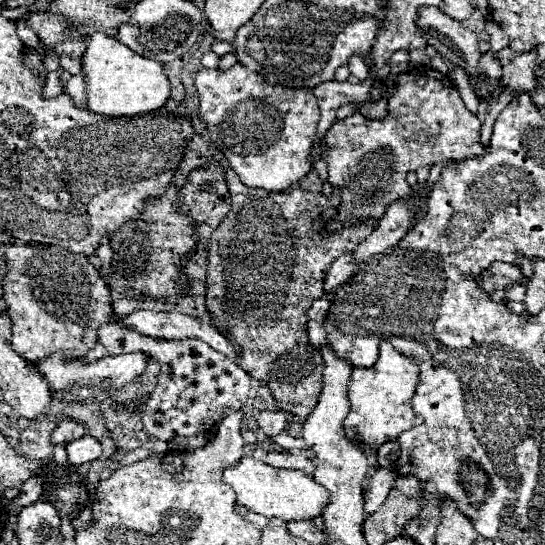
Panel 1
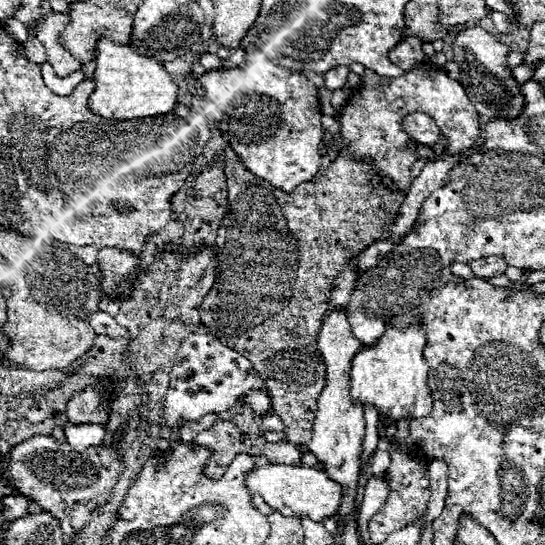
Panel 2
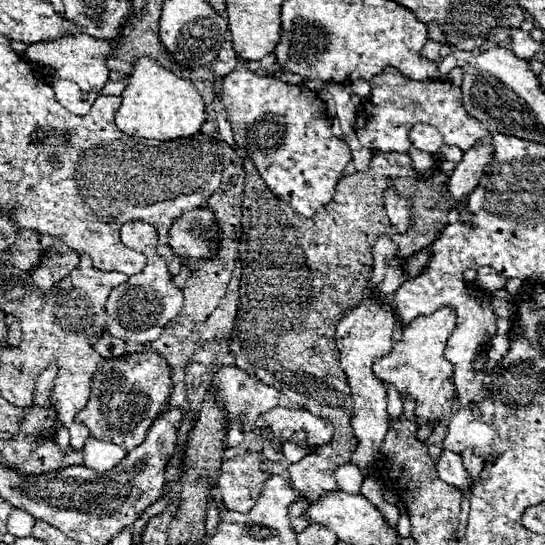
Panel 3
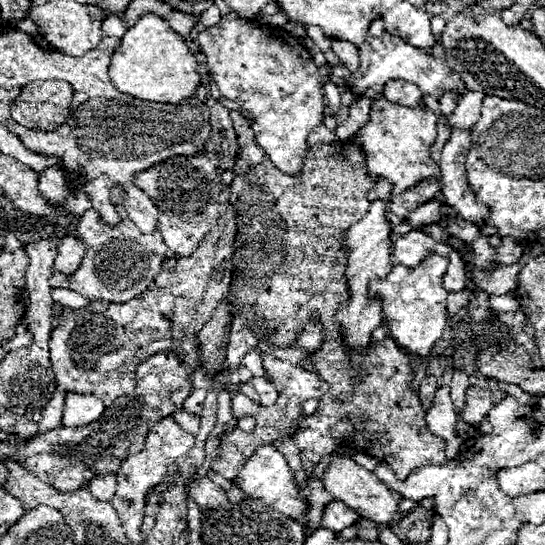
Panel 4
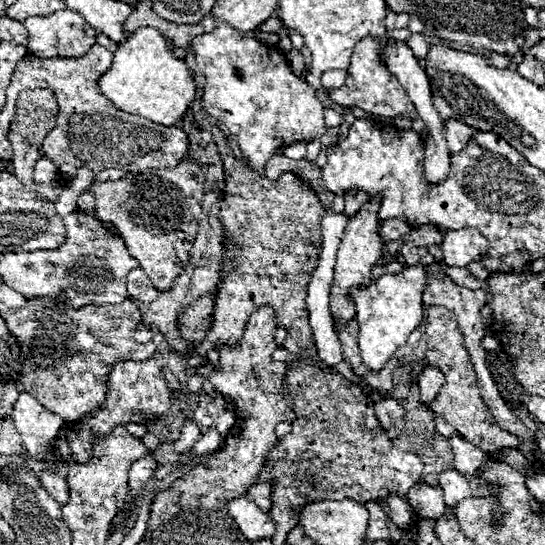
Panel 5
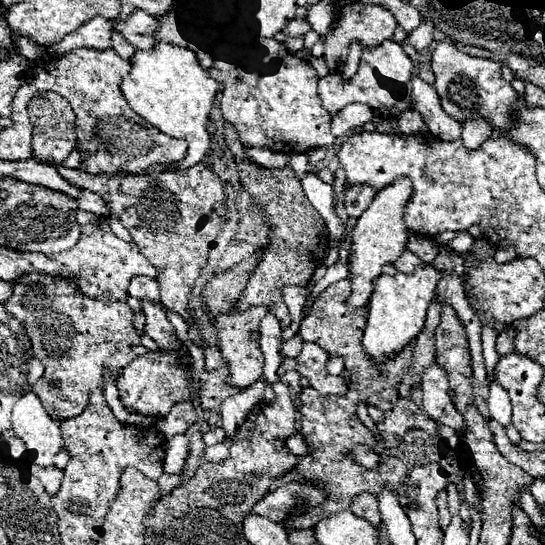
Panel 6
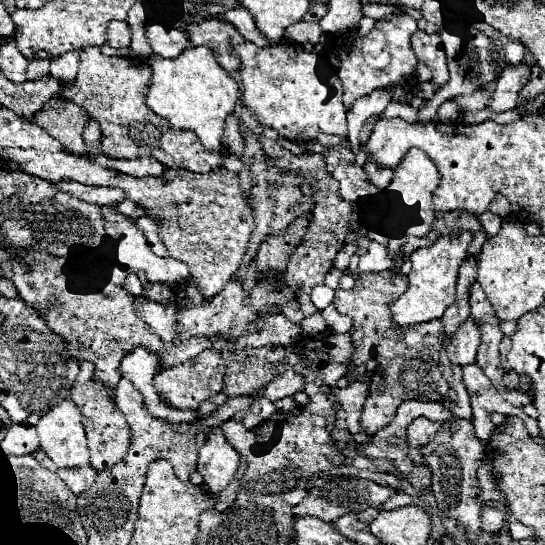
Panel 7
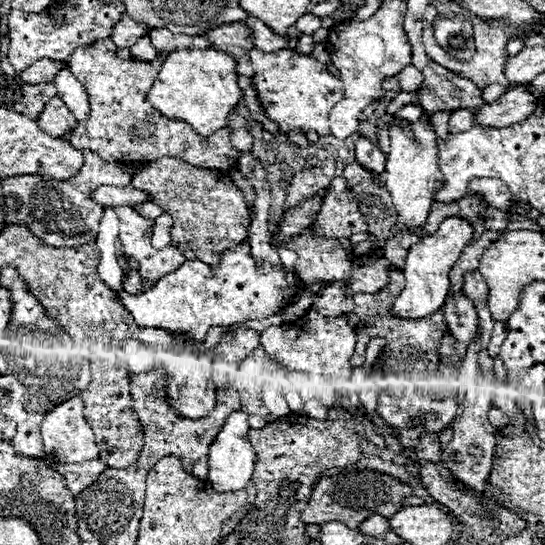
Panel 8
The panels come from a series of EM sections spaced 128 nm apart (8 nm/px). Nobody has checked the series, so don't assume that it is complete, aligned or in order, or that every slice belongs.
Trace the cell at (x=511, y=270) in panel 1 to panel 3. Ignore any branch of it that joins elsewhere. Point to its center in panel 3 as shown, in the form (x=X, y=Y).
(x=487, y=279)

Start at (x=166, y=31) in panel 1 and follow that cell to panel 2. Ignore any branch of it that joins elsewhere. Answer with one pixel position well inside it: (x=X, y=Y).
(x=168, y=24)

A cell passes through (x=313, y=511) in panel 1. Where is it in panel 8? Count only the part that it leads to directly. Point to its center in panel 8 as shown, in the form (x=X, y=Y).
(x=428, y=529)

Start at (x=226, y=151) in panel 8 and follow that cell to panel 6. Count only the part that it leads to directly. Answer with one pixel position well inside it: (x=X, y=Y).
(x=115, y=140)

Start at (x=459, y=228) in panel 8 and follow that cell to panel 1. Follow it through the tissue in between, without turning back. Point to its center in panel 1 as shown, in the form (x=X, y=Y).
(x=381, y=397)

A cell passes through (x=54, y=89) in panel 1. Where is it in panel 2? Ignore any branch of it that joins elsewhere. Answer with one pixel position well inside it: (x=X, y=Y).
(x=62, y=86)

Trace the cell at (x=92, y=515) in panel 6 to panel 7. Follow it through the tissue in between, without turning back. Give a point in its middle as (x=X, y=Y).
(x=108, y=510)

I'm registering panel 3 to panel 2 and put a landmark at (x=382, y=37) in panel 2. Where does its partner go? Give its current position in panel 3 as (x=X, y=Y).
(x=390, y=52)

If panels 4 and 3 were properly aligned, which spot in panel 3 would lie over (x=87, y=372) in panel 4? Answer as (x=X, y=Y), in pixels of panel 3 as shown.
(x=104, y=415)

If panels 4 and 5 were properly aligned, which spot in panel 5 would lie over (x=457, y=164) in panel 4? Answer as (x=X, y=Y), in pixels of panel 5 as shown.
(x=431, y=199)

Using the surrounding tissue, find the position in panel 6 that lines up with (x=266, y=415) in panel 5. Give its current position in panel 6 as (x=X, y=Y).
(x=266, y=423)

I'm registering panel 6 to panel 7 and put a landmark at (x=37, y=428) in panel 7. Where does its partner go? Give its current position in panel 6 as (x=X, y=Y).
(x=8, y=418)

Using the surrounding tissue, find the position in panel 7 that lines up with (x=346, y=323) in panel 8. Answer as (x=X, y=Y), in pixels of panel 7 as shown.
(x=351, y=323)

